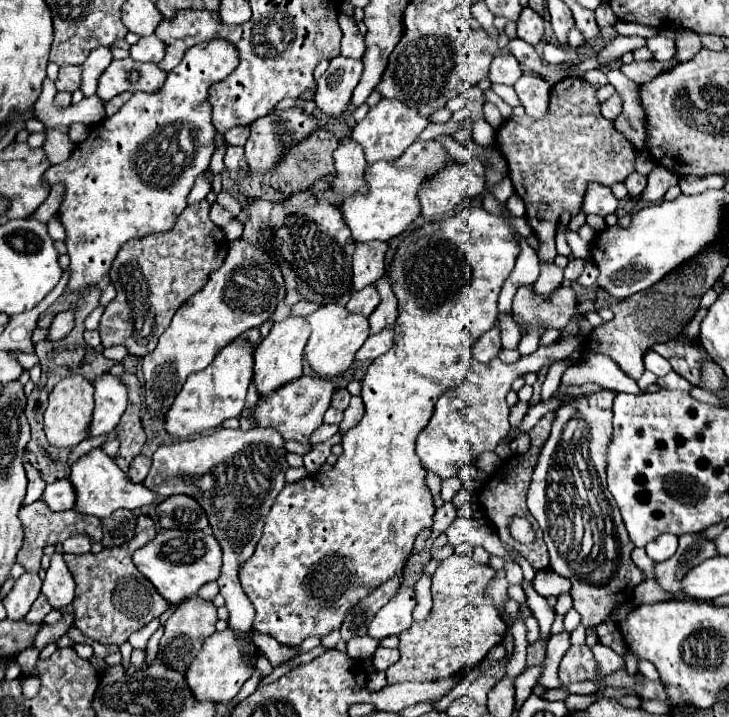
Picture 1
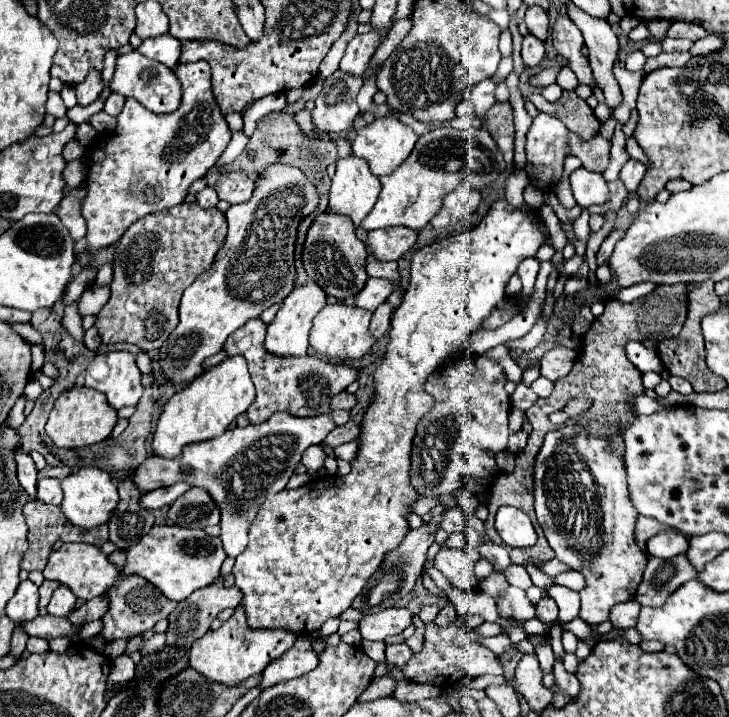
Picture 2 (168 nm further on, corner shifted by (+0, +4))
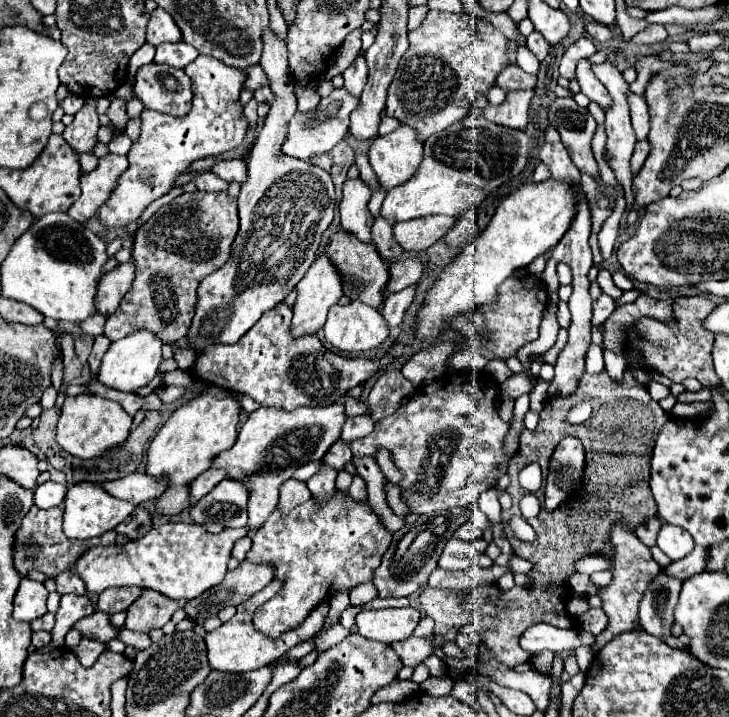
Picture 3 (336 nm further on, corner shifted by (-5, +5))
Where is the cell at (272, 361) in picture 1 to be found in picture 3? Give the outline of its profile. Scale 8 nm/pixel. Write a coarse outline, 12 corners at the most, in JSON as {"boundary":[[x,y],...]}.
{"boundary":[[324,253],[296,285],[292,337],[316,335],[342,297]]}

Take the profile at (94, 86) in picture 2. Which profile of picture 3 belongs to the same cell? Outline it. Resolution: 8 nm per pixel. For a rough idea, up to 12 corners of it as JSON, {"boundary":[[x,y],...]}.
{"boundary":[[98,99],[84,107],[66,127],[64,139],[78,153],[96,145]]}

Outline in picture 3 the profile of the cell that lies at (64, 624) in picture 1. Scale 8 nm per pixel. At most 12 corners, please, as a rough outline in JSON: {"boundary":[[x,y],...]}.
{"boundary":[[112,587],[98,595],[98,611],[126,611],[140,587]]}

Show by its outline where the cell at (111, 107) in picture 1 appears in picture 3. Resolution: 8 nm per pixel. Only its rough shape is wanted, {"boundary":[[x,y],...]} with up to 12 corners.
{"boundary":[[114,99],[106,111],[118,129],[126,125],[126,103]]}

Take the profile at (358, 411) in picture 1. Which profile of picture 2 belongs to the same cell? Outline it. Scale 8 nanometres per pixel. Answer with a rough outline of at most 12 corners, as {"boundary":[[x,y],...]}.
{"boundary":[[349,420],[337,426],[321,446],[337,448],[359,436],[359,426]]}

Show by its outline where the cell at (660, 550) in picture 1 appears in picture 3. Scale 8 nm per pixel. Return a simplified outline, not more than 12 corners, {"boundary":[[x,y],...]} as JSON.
{"boundary":[[664,523],[660,547],[672,561],[694,549],[694,539],[682,527]]}

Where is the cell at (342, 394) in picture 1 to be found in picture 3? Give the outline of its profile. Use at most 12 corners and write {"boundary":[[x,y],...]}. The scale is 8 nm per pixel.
{"boundary":[[344,397],[346,415],[364,415],[368,411],[366,403],[354,399]]}

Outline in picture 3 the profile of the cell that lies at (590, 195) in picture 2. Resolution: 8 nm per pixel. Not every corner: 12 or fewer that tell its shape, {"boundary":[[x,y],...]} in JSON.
{"boundary":[[572,97],[556,99],[548,121],[558,129],[574,165],[600,177],[590,151],[592,113]]}

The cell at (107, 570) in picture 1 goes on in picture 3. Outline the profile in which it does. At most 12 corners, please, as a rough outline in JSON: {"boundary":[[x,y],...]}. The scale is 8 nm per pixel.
{"boundary":[[144,589],[128,607],[126,629],[150,633],[170,621],[184,599]]}

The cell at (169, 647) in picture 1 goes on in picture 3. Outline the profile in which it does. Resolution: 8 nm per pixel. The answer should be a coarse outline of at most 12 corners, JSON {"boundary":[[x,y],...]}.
{"boundary":[[242,561],[224,581],[184,605],[200,625],[240,605],[274,577],[266,565]]}

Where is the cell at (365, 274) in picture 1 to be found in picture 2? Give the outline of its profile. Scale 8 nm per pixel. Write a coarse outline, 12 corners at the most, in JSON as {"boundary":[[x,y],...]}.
{"boundary":[[391,226],[369,232],[367,248],[399,260],[417,244],[417,230]]}

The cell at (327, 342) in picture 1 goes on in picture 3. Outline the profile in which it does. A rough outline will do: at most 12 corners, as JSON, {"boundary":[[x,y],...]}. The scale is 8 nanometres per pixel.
{"boundary":[[362,301],[334,305],[324,339],[336,353],[378,347],[388,325]]}

